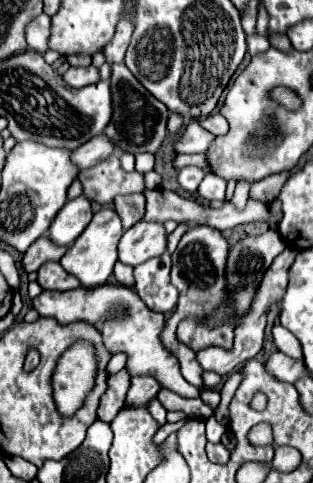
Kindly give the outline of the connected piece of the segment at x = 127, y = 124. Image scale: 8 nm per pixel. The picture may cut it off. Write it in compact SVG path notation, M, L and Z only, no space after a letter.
M112 63L112 77L110 77L110 89L112 89L112 119L108 127L104 129L104 135L116 145L118 153L154 153L160 149L162 141L166 139L166 119L168 109L156 101L148 91L144 91L144 85L138 83L138 79L124 67L124 63Z

